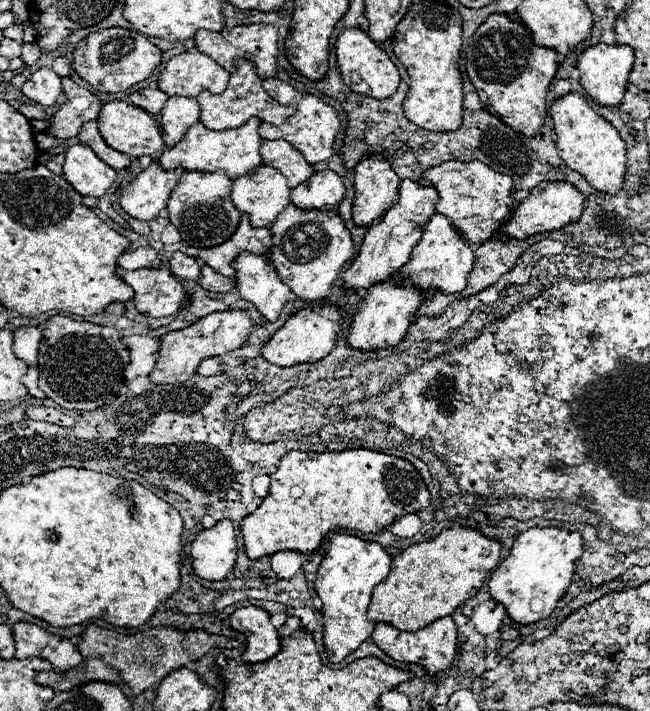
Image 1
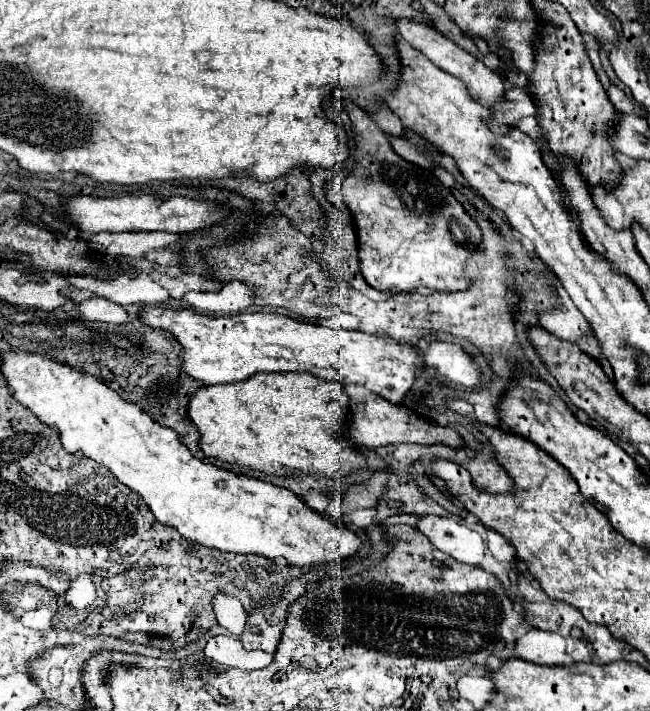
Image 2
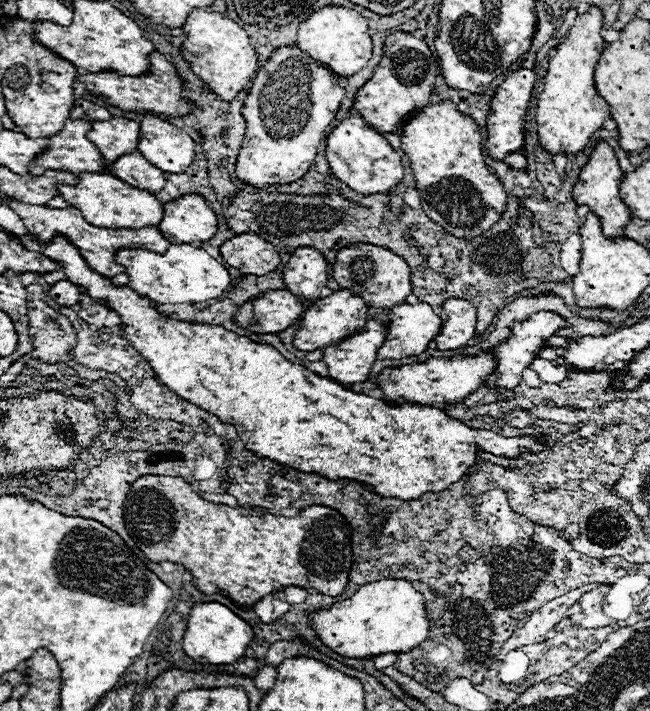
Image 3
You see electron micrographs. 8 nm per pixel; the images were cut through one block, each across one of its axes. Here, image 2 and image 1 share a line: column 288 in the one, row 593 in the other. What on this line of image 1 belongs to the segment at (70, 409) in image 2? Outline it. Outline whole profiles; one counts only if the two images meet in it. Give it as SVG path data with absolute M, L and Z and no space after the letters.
M556 526L530 528L516 538L510 556L492 570L488 592L506 608L514 622L538 622L552 614L558 600L570 588L576 572L576 560L582 556L582 550L584 538L580 532L570 532Z

